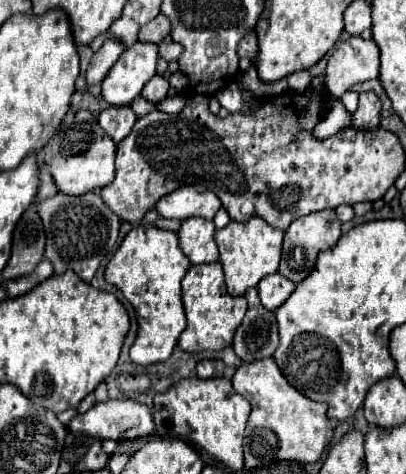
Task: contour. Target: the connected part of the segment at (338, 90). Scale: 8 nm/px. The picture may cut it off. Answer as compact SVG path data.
M350 37L330 57L326 67L328 91L338 99L352 85L376 79L380 67L380 51L372 39Z

